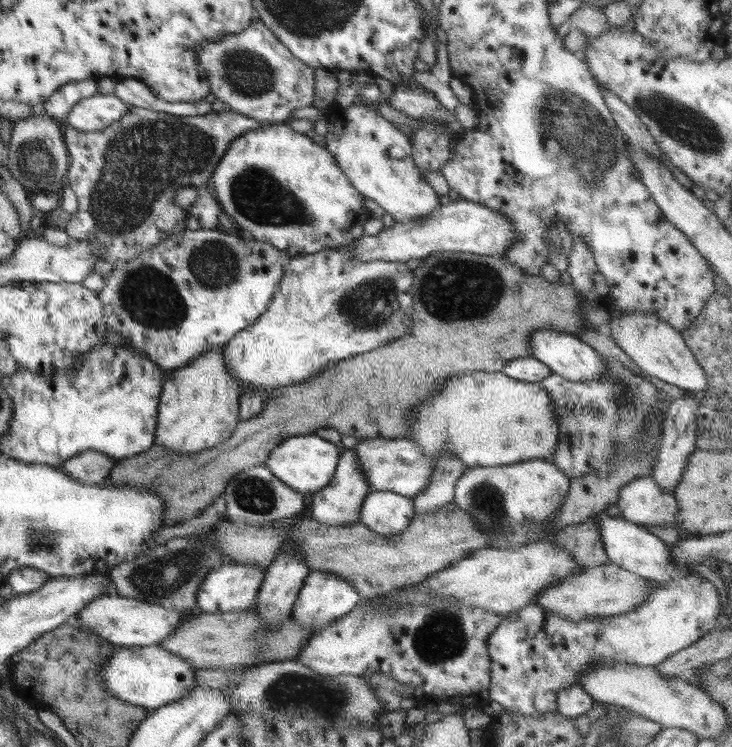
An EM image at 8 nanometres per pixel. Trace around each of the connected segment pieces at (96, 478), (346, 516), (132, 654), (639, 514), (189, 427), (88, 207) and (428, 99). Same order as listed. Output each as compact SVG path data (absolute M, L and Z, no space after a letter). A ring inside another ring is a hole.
M88 449L62 463L60 468L83 483L104 484L117 463L118 460L102 452Z
M348 449L348 452L344 452L338 458L338 470L334 472L334 478L330 480L330 484L312 494L312 517L315 521L326 523L328 526L352 525L359 521L362 504L371 491L366 473L358 463L356 451Z
M158 645L146 647L118 647L101 673L105 690L119 700L156 710L184 699L195 688L197 668L180 656Z
M653 476L628 482L620 488L613 511L637 525L680 526L676 521L678 501L674 493L664 491Z
M224 346L208 349L206 353L202 353L194 361L190 361L188 365L165 373L168 378L163 381L163 390L160 396L156 438L154 438L156 445L166 447L172 453L190 455L190 453L197 453L219 445L228 440L228 437L231 437L239 423L238 412L242 392L240 390L240 379L228 373L223 352Z
M131 106L128 114L102 130L86 132L70 126L63 128L71 159L68 182L78 197L78 212L71 214L65 232L72 240L96 243L100 258L111 264L121 265L136 258L141 251L150 250L162 240L187 229L189 212L174 204L173 193L183 186L191 185L197 189L206 186L224 153L231 148L232 140L267 125L230 110L200 116L176 116Z
M395 87L390 96L382 95L382 97L388 106L392 106L394 110L398 110L406 116L412 116L414 119L430 115L440 121L451 122L455 120L455 116L427 89L408 90L408 88Z

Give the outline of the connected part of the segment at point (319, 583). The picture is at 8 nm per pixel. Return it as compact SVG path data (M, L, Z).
M311 571L305 577L304 586L300 588L298 598L291 610L292 617L296 623L304 625L305 628L318 633L325 630L328 624L337 620L338 617L348 614L361 601L361 596L344 577L326 573L326 571Z

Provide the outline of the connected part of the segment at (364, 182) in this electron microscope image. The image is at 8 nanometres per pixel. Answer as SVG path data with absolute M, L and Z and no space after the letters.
M358 102L348 107L334 103L326 112L326 118L327 150L356 191L374 200L396 223L418 221L439 210L441 198L425 180L423 171L415 166L410 137L396 125L384 119L377 110Z

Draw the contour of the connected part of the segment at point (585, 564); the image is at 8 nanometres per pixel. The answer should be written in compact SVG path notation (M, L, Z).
M594 516L580 524L562 528L554 534L554 538L558 547L562 547L574 555L574 561L583 570L603 565L609 561Z

